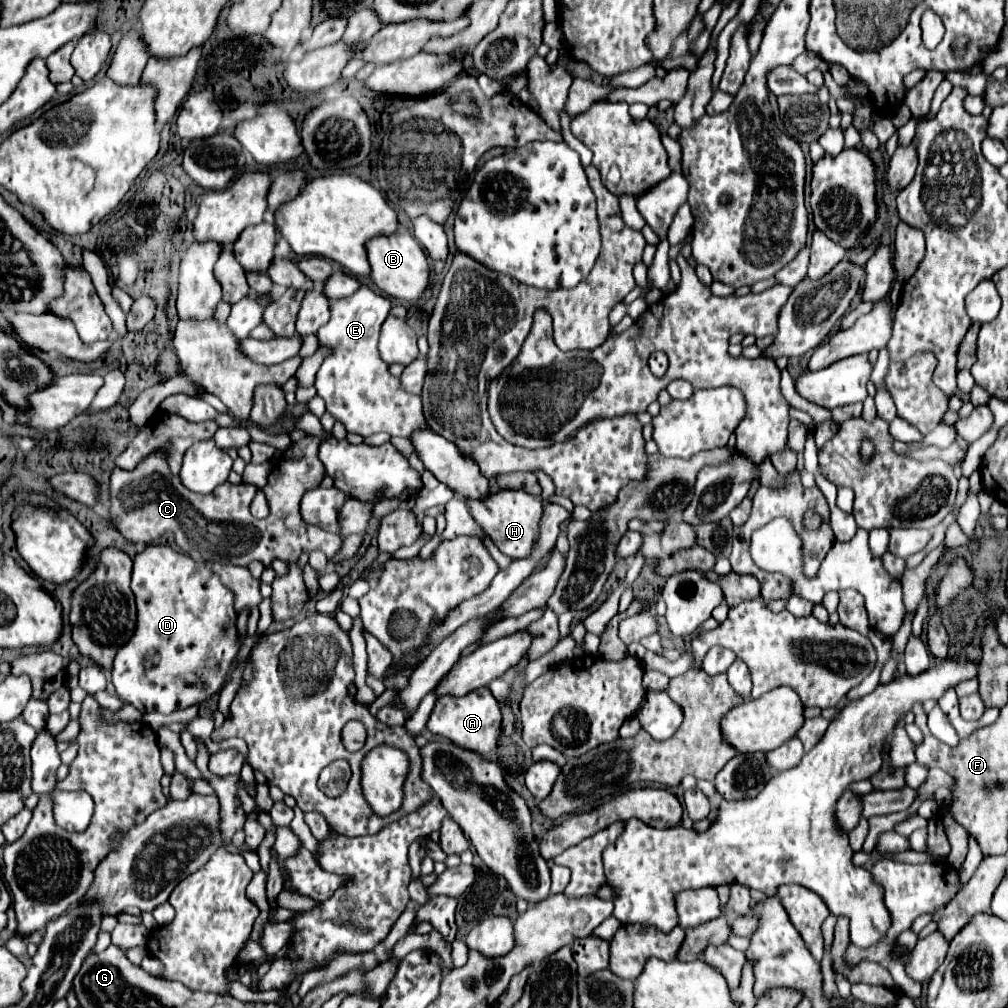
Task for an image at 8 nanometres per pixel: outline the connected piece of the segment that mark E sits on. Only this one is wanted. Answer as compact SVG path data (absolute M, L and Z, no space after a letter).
M361 285L351 297L329 301L331 319L317 333L319 345L329 347L329 355L323 359L317 371L315 389L325 401L327 411L345 425L349 433L369 437L385 431L389 435L411 437L415 431L425 429L427 421L421 407L421 397L401 389L401 379L389 373L389 365L379 357L377 339L379 329L389 315L391 301L367 285Z

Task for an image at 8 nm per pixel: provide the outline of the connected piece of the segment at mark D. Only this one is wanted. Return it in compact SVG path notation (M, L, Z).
M149 545L133 557L131 589L137 597L137 629L133 639L115 655L111 681L117 695L141 713L151 713L153 709L173 713L175 709L203 703L221 691L241 645L235 627L237 613L233 609L233 593L223 587L219 575L215 575L207 563L195 561L171 547Z

